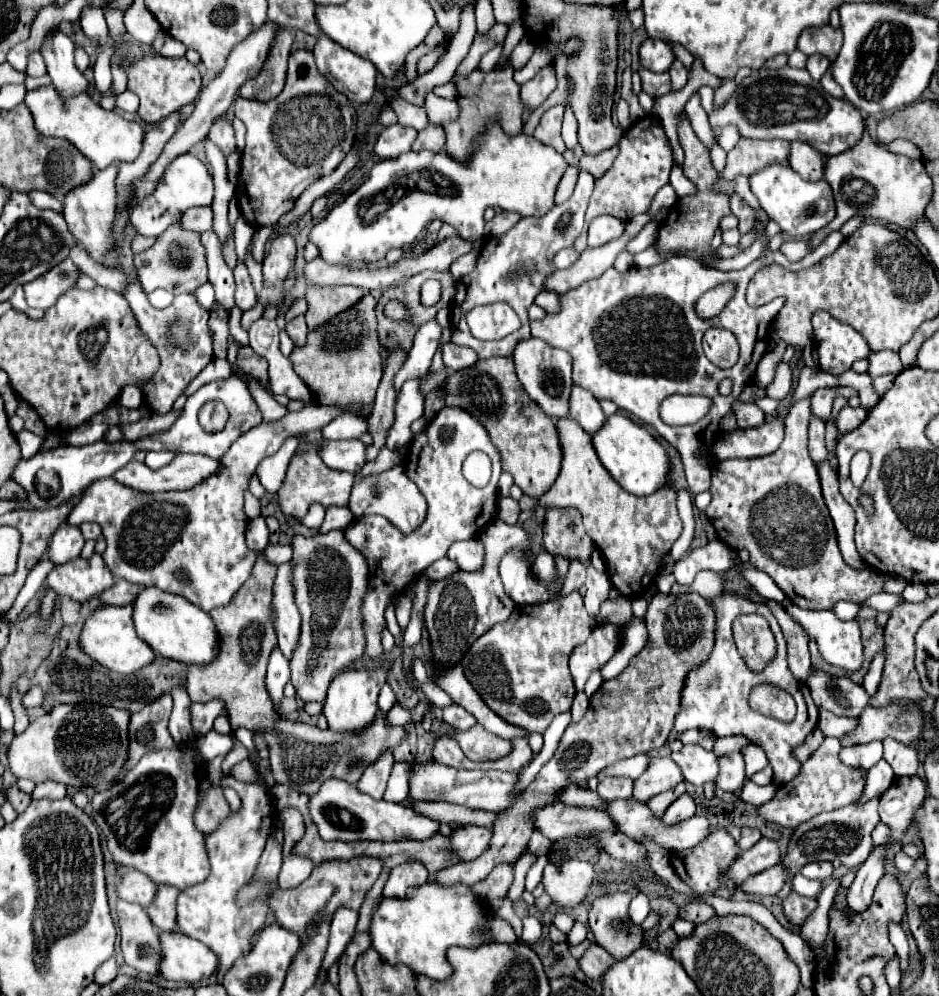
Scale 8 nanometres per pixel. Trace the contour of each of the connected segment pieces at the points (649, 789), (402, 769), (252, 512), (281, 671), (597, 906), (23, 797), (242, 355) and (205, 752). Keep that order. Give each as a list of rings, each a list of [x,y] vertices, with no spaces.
[[[649,757],[649,765],[645,773],[635,779],[633,797],[647,803],[653,795],[673,789],[679,781],[683,781],[681,769],[673,763],[671,757]]]
[[[395,763],[393,765],[393,771],[391,771],[391,777],[389,777],[389,785],[387,785],[387,791],[383,795],[383,799],[391,801],[391,803],[401,803],[407,793],[409,793],[409,771],[407,771],[409,763]]]
[[[249,491],[245,493],[245,513],[249,519],[257,519],[261,515],[261,505]]]
[[[275,649],[271,653],[269,667],[267,667],[267,677],[265,677],[265,687],[267,687],[267,693],[273,701],[275,711],[279,711],[279,705],[283,701],[283,687],[289,679],[291,679],[289,661],[279,653],[279,649]]]
[[[613,893],[597,897],[589,911],[589,927],[595,943],[617,961],[643,945],[643,929],[631,923],[631,917],[627,915],[629,901],[629,893]]]
[[[17,785],[7,787],[7,789],[5,789],[5,795],[7,795],[7,799],[13,803],[13,807],[15,807],[19,813],[21,813],[21,811],[27,807],[27,803],[31,801],[31,797],[29,797],[27,793],[19,791],[19,787],[17,787]]]
[[[241,347],[239,349],[237,367],[243,373],[247,373],[251,377],[259,377],[259,379],[263,379],[263,383],[267,383],[267,361],[261,355],[253,353],[251,347]]]
[[[211,729],[207,735],[197,737],[195,745],[201,751],[201,757],[205,761],[211,761],[217,755],[227,755],[227,751],[233,747],[233,741],[229,735]]]

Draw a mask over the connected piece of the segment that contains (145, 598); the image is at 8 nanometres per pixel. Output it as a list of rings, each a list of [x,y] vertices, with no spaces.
[[[145,587],[133,603],[133,623],[139,639],[143,639],[157,655],[183,663],[209,663],[217,653],[217,631],[211,617],[185,597]]]

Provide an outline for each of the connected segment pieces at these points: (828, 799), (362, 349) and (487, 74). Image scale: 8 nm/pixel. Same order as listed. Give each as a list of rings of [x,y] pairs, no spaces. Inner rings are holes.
[[[825,737],[821,747],[801,765],[799,775],[791,783],[783,783],[777,789],[777,795],[769,803],[763,803],[761,807],[757,807],[757,815],[763,817],[763,821],[767,823],[777,823],[781,827],[795,829],[799,823],[823,811],[833,811],[833,809],[855,803],[861,797],[861,791],[865,785],[865,773],[861,769],[843,765],[837,757],[839,749],[841,749],[839,739]]]
[[[367,293],[355,307],[337,315],[333,321],[325,323],[317,331],[313,331],[307,337],[305,347],[293,349],[293,353],[289,357],[291,363],[293,363],[293,369],[305,381],[305,385],[309,387],[315,403],[321,403],[321,405],[347,405],[347,403],[355,403],[355,401],[369,403],[369,399],[375,397],[375,391],[377,391],[377,385],[381,381],[383,369],[381,369],[379,341],[377,341],[377,333],[373,331],[371,317],[375,317],[375,299]]]
[[[507,59],[505,65],[495,65],[489,71],[475,69],[471,75],[455,75],[453,83],[457,87],[457,103],[459,103],[459,115],[457,119],[445,121],[443,129],[447,133],[447,143],[445,151],[449,151],[451,157],[455,159],[467,159],[471,155],[471,141],[473,137],[483,129],[483,123],[487,117],[499,117],[501,127],[505,133],[515,135],[523,131],[523,101],[519,95],[519,85],[513,81],[513,67],[511,61]]]

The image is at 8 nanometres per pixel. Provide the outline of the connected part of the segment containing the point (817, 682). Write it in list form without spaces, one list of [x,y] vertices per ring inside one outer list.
[[[811,667],[811,675],[805,685],[809,687],[815,705],[823,711],[831,711],[833,715],[859,717],[867,707],[867,691],[849,677],[833,677],[823,669]]]

